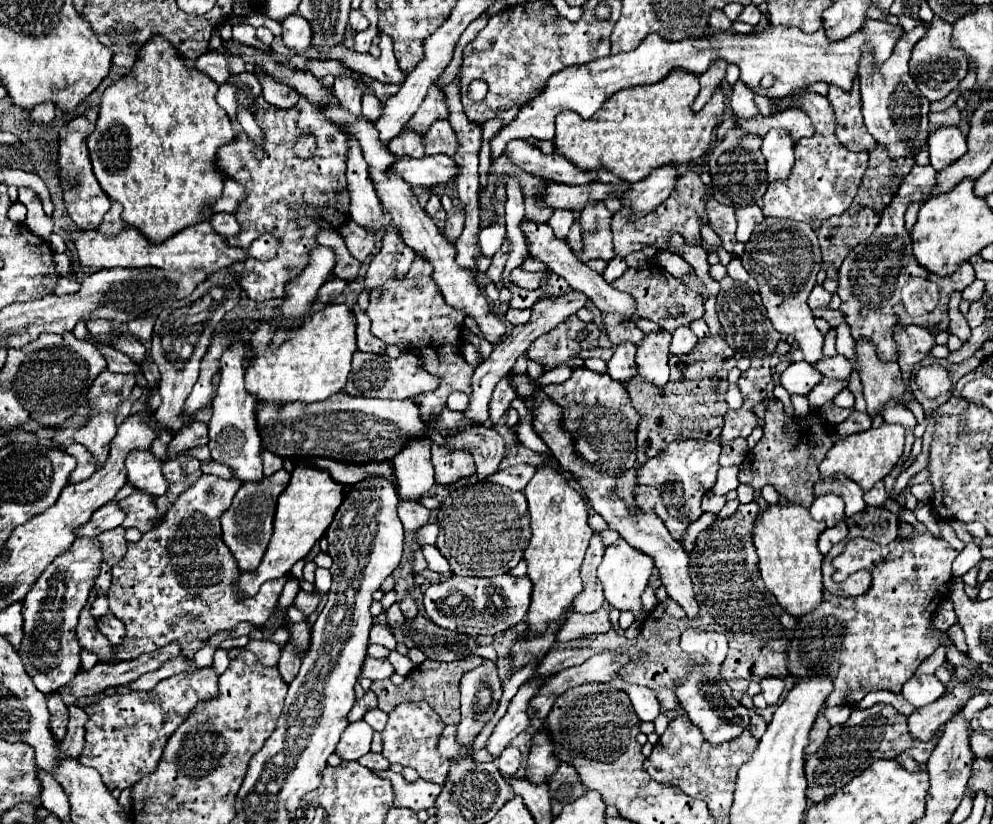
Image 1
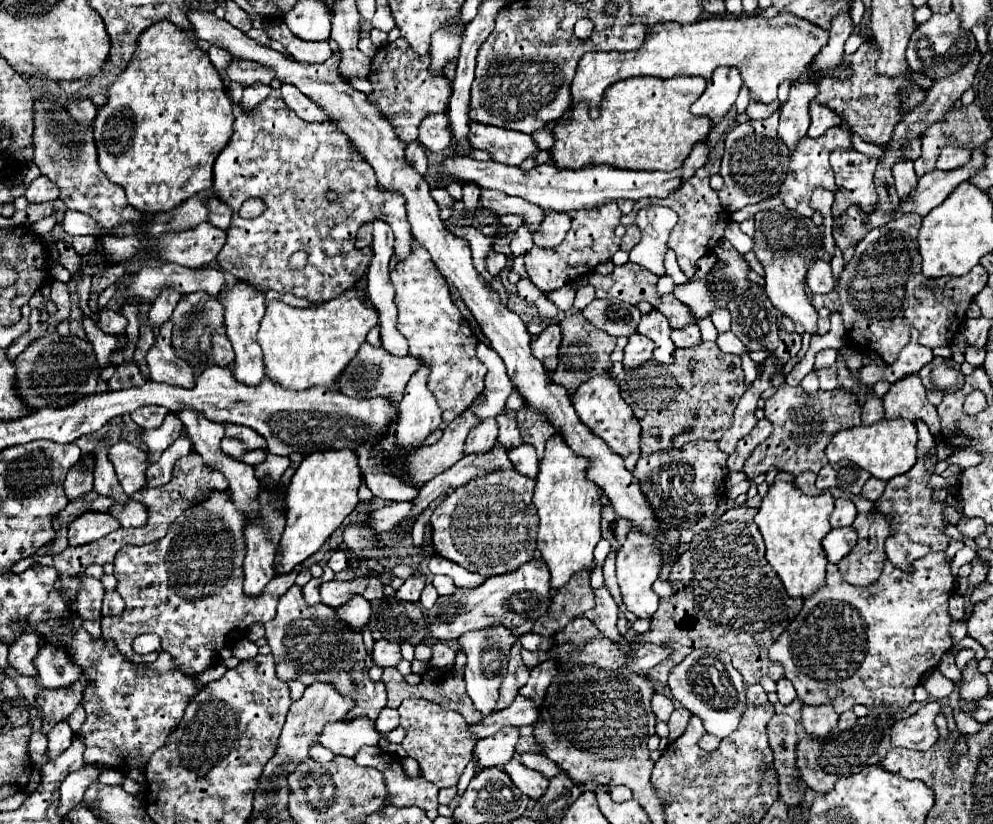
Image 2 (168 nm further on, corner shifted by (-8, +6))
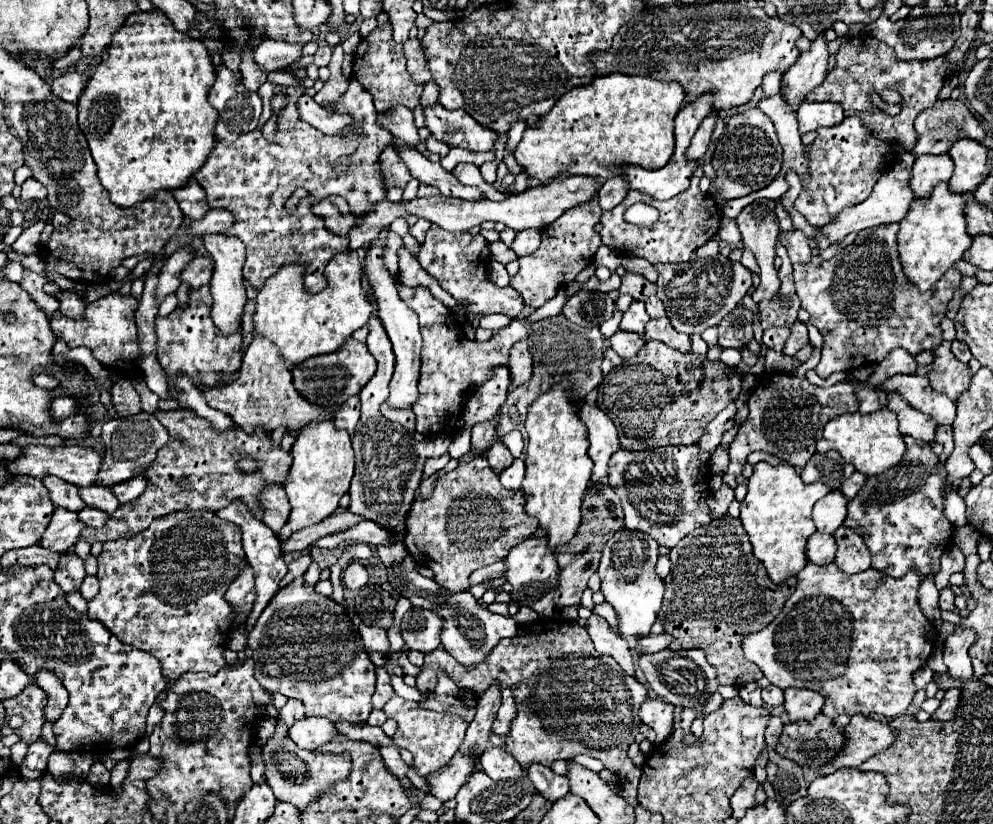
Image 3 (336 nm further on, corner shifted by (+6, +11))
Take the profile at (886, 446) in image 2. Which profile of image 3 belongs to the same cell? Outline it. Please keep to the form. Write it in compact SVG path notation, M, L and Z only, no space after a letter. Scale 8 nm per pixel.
M879 408L873 414L841 414L835 420L825 424L823 438L817 442L817 452L825 454L829 450L837 450L841 458L855 466L857 472L865 476L883 474L885 470L893 468L905 454L903 436L897 430L897 416L889 408Z

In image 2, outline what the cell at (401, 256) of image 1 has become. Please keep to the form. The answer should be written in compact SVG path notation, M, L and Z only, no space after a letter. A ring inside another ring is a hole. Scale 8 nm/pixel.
M271 91L271 95L263 99L251 113L237 111L233 135L225 149L219 153L213 169L213 191L221 201L231 205L233 209L233 221L227 229L227 243L217 255L217 263L221 265L221 269L233 273L241 281L255 285L263 293L275 289L281 293L293 293L295 297L303 297L307 301L329 301L333 297L339 297L343 291L351 289L353 283L359 281L367 271L367 265L371 261L371 249L359 251L355 247L355 235L359 227L371 219L383 219L391 225L395 233L393 257L397 261L409 257L413 237L407 225L403 197L399 193L387 193L385 189L381 189L375 175L347 175L355 173L355 159L351 161L351 157L359 155L351 147L351 141L345 133L337 131L331 121L305 123L301 117L295 117L295 113L291 113L291 109L287 109L287 105L283 103L279 91ZM327 191L333 191L337 199L329 201ZM251 197L263 197L267 203L267 211L257 219L243 219L239 217L239 209L243 201ZM293 251L309 253L311 263L307 263L301 271L293 271L287 265L287 259Z

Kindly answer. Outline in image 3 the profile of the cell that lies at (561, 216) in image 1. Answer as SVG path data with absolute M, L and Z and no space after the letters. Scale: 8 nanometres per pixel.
M521 230L515 236L515 242L511 244L511 250L521 258L521 256L529 256L531 252L537 250L537 246L541 244L541 230Z

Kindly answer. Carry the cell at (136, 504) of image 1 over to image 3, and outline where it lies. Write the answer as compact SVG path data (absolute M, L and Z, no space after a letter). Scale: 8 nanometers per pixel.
M83 508L77 518L79 518L83 524L91 526L91 528L103 528L105 522L109 520L109 516L107 516L105 512L95 510L95 508Z

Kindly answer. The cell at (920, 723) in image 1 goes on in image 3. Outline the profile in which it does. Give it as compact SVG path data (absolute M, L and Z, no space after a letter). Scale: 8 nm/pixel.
M855 714L845 730L845 748L837 754L837 760L831 760L831 768L857 768L867 758L889 748L895 740L893 730L887 722L865 718Z

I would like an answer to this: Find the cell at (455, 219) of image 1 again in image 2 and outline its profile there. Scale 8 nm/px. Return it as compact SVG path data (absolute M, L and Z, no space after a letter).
M463 185L463 211L473 213L479 205L479 187L477 185Z

